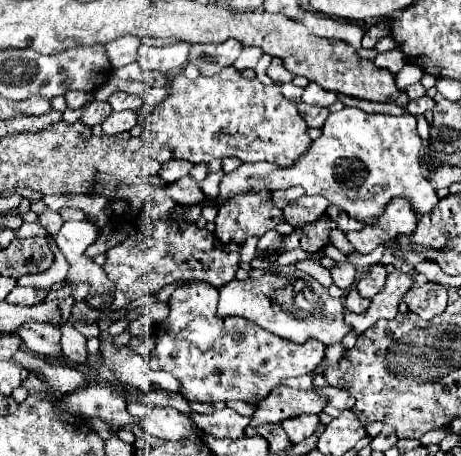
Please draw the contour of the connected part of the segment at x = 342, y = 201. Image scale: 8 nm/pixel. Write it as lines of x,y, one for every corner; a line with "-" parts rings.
345,107
339,113
329,115
329,119
323,125
323,135
313,141
311,149
297,161
297,165
293,165
289,169
269,165
269,163
241,165
235,171
231,171
229,175
225,175
219,183
215,207
223,205
225,201
229,201
231,197
235,197
239,193
253,193
253,191
263,191
263,189
275,191
275,189
287,189
287,187
299,185
305,189
307,195
323,195
325,199
329,199
329,203
341,207
351,217
357,217
367,225
373,225
375,217
385,211
385,205
393,197
407,197
411,201
411,205
417,209
417,215
423,217
425,213
429,213
429,209
433,209
433,205
437,205
439,197
437,197
433,185
421,175
421,165
419,165
421,145
423,145
423,141
417,133
415,117
409,113
399,115
399,117
381,115
381,113
369,115
357,107

